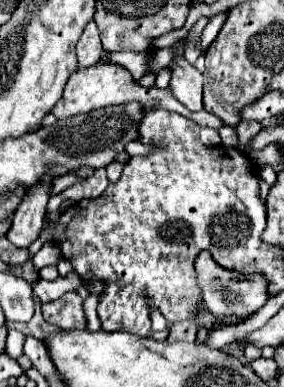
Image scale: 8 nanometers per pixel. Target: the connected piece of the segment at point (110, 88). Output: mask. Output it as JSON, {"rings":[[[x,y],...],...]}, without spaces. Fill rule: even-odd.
{"rings":[[[101,61],[99,65],[93,65],[93,67],[87,67],[87,69],[77,69],[67,85],[65,85],[65,91],[63,91],[63,97],[61,101],[51,109],[51,113],[57,117],[57,119],[65,119],[65,117],[71,117],[71,115],[77,115],[77,113],[87,113],[87,111],[93,111],[93,109],[101,109],[101,107],[109,107],[109,105],[121,105],[121,103],[129,103],[129,101],[139,101],[143,105],[149,105],[149,108],[162,108],[168,111],[177,112],[188,119],[191,119],[201,125],[201,127],[209,127],[209,129],[215,129],[219,131],[223,127],[223,121],[217,121],[215,115],[209,115],[207,111],[191,112],[185,109],[183,105],[171,95],[171,90],[167,89],[147,89],[147,87],[141,87],[133,77],[131,73],[125,69],[125,67],[119,67],[119,65],[113,65],[113,63],[105,63]]]}

